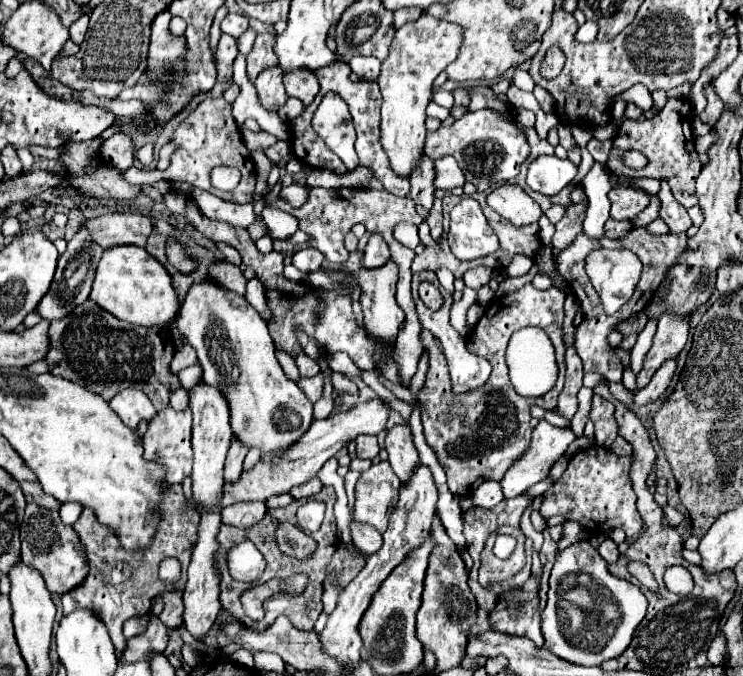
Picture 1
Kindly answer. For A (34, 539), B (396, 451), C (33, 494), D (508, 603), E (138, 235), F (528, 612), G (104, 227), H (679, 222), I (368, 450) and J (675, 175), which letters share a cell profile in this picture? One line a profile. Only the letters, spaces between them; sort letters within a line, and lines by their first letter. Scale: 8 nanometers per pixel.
A
B
C
D F
E G
H
I
J

